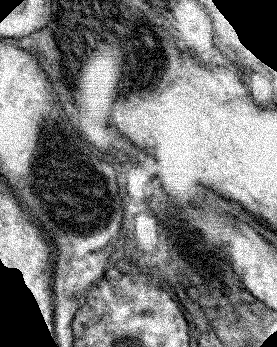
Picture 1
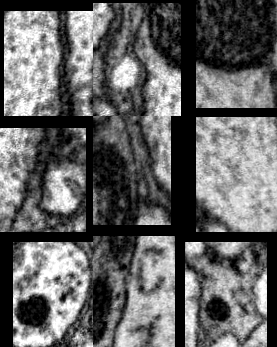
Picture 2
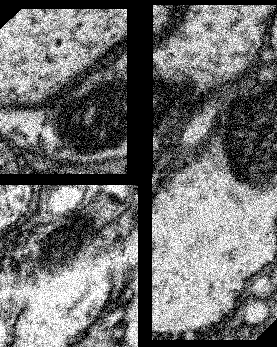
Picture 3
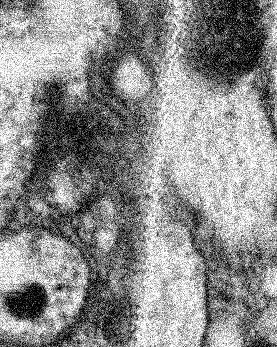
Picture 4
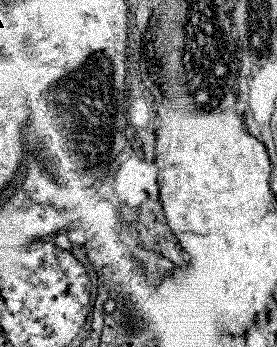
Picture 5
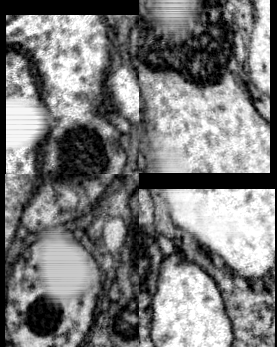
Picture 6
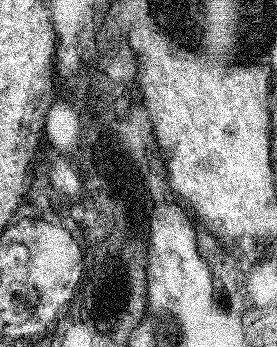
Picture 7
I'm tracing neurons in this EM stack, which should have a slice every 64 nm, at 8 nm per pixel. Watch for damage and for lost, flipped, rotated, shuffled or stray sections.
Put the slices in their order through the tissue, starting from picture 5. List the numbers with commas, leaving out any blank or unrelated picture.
5, 1, 3, 6, 4, 2, 7

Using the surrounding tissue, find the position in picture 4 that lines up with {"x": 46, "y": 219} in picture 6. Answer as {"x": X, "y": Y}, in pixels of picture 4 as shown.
{"x": 34, "y": 212}

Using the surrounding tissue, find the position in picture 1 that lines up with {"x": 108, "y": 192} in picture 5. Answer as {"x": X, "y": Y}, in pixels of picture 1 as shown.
{"x": 134, "y": 208}

